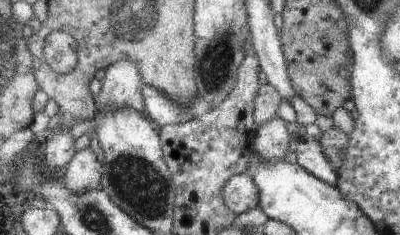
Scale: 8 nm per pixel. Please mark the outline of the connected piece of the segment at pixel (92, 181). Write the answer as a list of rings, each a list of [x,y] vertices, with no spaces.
[[[90,147],[78,152],[63,172],[67,185],[74,193],[100,189],[105,178],[105,166]]]

